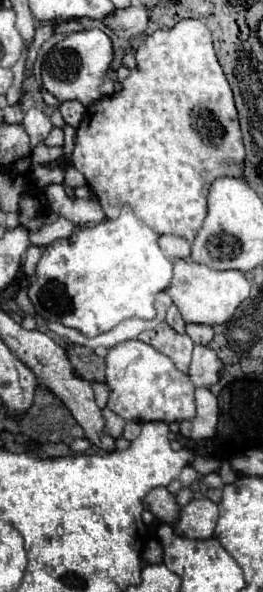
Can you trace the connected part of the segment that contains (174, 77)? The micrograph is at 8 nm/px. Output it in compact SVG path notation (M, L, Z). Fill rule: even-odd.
M194 18L180 20L174 28L152 32L138 46L136 60L138 66L130 76L120 80L120 92L86 106L70 164L86 176L86 182L90 190L94 190L108 220L118 218L122 206L130 204L134 214L154 232L176 234L192 242L206 218L210 182L220 176L242 176L244 146L232 90L216 60L210 30L204 22Z

